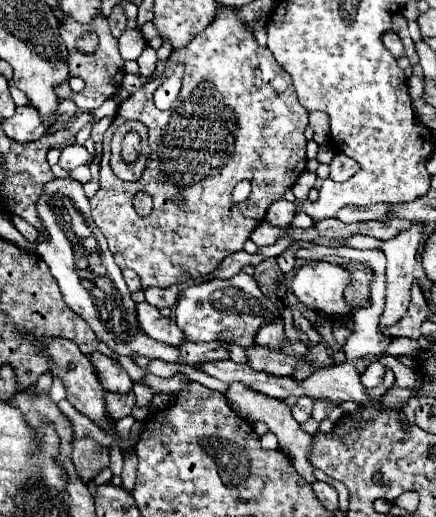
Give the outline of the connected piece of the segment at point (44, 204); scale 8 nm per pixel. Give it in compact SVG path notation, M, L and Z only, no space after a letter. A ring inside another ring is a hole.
M53 178L39 196L37 216L43 222L45 234L37 242L35 252L41 254L51 274L57 278L67 306L73 308L77 314L85 316L89 326L97 332L97 338L101 338L117 356L121 354L127 356L137 352L139 356L147 356L151 360L161 358L165 362L177 362L175 346L161 344L141 334L141 328L137 326L137 316L135 316L135 302L131 300L131 292L125 286L121 268L115 264L115 258L107 246L107 238L93 224L89 200L83 192L83 184L73 178ZM75 218L83 218L85 226L91 232L91 240L95 248L87 248L89 238L77 238Z

